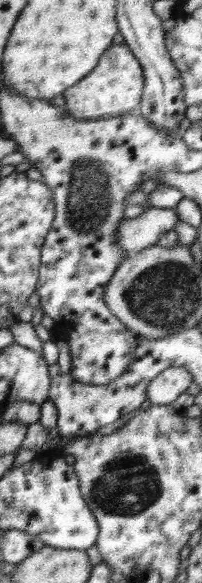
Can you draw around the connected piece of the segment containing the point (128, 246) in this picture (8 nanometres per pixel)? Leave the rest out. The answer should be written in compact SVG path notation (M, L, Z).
M145 208L145 211L138 217L123 218L119 222L115 243L121 246L128 258L149 246L158 245L160 236L175 229L175 224L178 221L180 221L178 211L174 208Z

